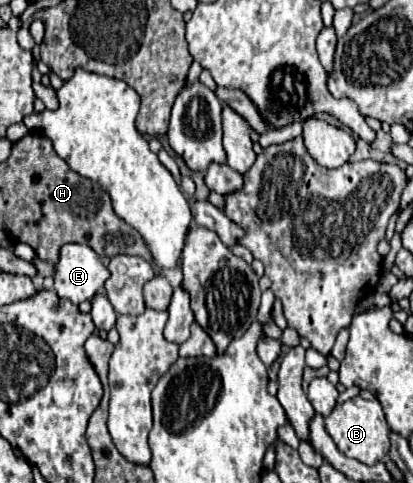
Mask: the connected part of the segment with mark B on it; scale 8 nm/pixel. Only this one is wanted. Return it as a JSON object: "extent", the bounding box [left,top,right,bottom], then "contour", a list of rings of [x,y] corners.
{"extent":[326,397,390,465],"contour":[[[354,397],[342,405],[336,405],[334,411],[326,417],[326,431],[334,439],[336,447],[352,459],[358,459],[364,465],[374,465],[388,455],[390,449],[390,427],[386,423],[386,415],[382,405],[374,401],[366,401],[362,397]]]}

